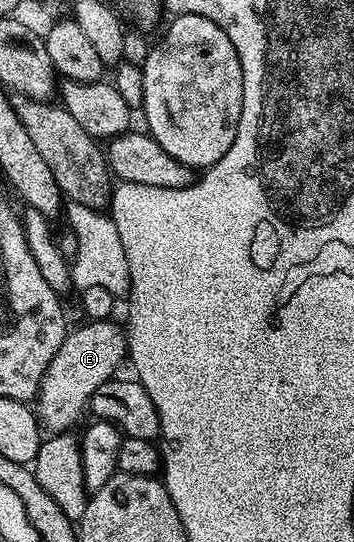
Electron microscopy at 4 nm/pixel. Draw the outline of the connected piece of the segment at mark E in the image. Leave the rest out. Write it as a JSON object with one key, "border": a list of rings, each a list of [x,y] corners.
{"border":[[[114,319],[93,320],[83,322],[80,328],[72,327],[61,342],[57,354],[53,354],[53,358],[43,375],[43,380],[39,383],[39,394],[37,397],[37,405],[39,404],[39,408],[37,407],[37,419],[48,433],[58,434],[74,429],[74,424],[82,418],[83,412],[85,416],[85,413],[88,411],[91,395],[95,393],[97,386],[101,386],[106,380],[112,379],[116,375],[115,367],[122,360],[124,363],[125,357],[129,352],[127,333],[120,325],[118,328],[115,323]]]}

